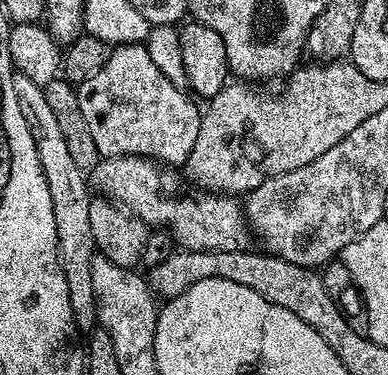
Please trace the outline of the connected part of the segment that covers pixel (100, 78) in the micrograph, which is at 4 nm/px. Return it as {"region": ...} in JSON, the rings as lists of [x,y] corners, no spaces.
{"region":[[[144,43],[114,47],[100,70],[76,89],[79,110],[83,110],[83,119],[102,158],[144,156],[165,166],[187,162],[195,138],[199,138],[202,109],[193,105],[194,97],[188,91],[163,78]]]}

